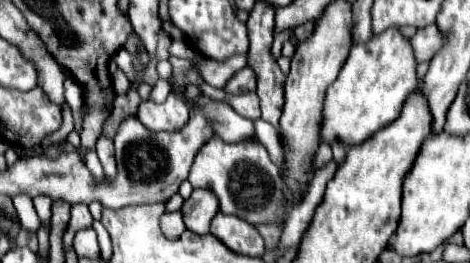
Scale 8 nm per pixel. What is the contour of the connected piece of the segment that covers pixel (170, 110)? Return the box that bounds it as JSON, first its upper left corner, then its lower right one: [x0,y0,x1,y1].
[137,94,189,132]

